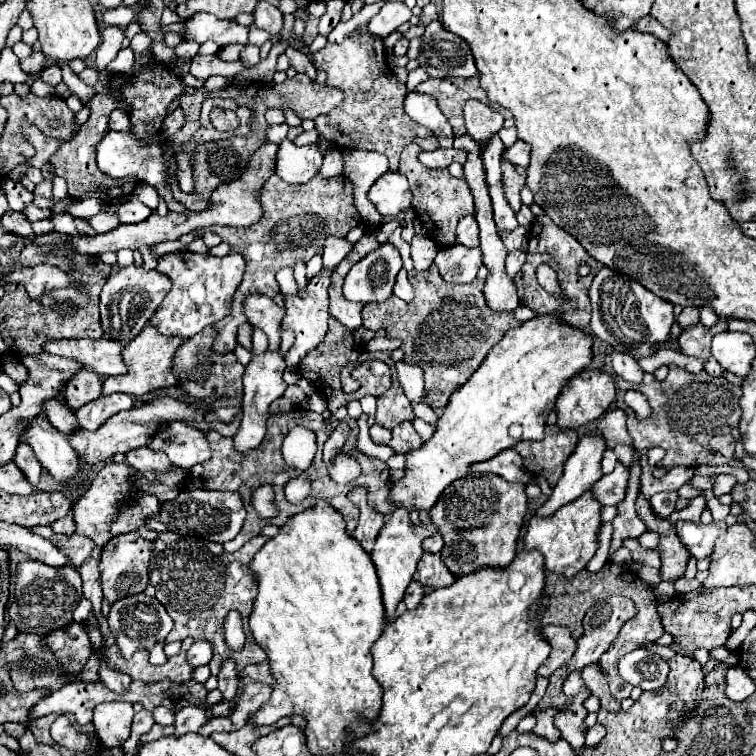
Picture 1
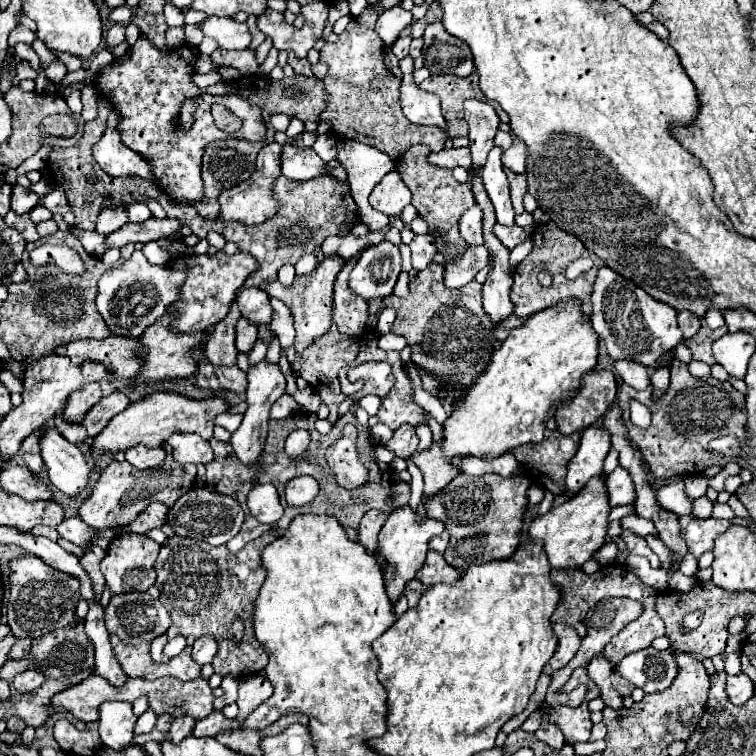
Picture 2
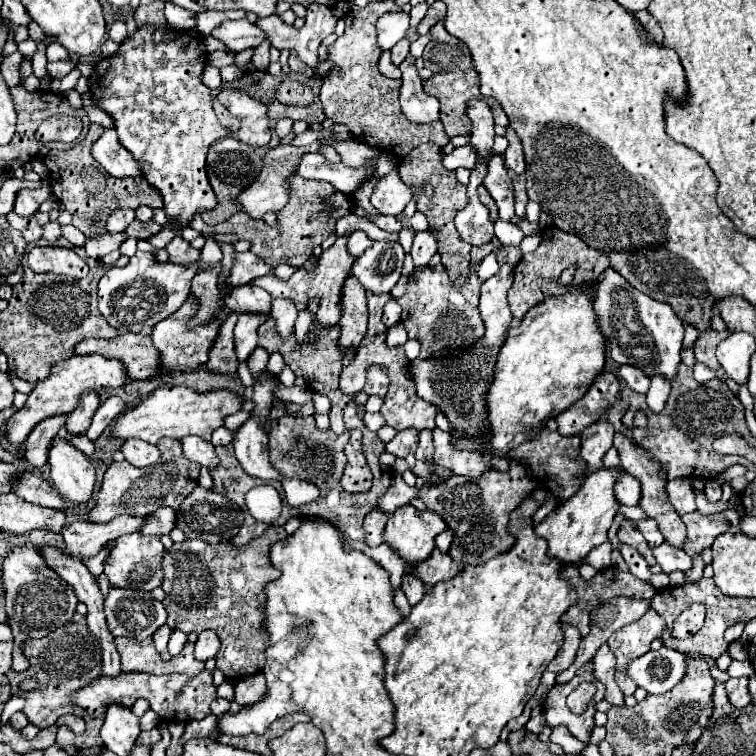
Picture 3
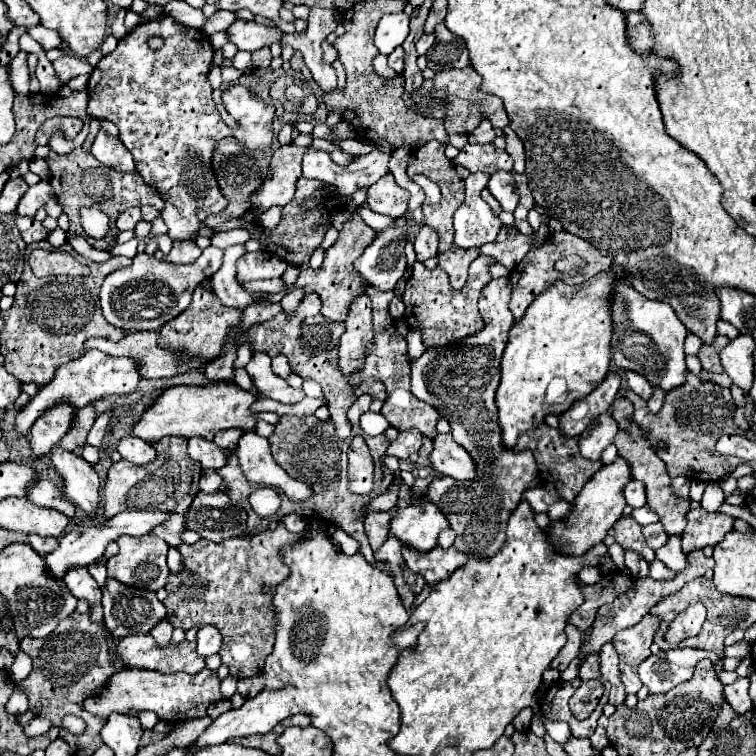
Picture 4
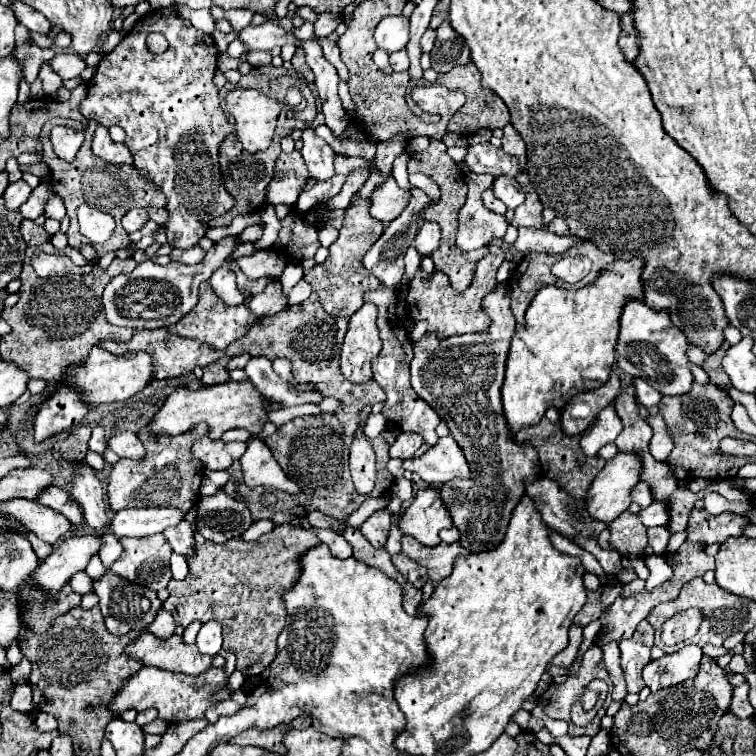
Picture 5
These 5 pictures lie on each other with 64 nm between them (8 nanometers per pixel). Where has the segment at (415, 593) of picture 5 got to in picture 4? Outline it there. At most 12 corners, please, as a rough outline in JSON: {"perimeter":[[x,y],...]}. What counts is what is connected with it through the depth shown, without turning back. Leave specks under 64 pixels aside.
{"perimeter":[[390,538],[374,552],[374,558],[390,568],[392,580],[410,608],[414,598],[402,578],[406,566],[402,544]]}

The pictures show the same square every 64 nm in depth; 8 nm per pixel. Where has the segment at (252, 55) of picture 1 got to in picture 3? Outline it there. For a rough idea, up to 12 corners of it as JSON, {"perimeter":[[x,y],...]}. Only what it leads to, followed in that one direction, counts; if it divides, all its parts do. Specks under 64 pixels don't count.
{"perimeter":[[216,50],[207,64],[217,68],[234,66],[235,53]]}

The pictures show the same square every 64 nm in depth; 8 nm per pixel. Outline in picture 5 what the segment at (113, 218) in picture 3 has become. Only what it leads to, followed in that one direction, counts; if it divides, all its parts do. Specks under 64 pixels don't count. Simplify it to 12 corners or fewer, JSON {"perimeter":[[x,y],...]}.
{"perimeter":[[132,208],[122,218],[126,232],[136,232],[148,220],[146,210]]}

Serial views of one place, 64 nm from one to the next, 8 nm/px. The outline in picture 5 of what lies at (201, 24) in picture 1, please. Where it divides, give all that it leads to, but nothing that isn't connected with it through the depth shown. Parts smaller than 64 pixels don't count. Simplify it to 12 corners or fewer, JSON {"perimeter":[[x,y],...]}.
{"perimeter":[[274,22],[248,24],[238,40],[248,50],[272,50],[274,46],[300,44]]}

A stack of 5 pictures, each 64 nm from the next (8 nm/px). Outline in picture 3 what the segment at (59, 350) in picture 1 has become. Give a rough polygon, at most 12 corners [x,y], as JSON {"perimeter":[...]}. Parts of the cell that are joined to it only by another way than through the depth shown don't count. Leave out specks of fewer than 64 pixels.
{"perimeter":[[150,336],[84,340],[74,354],[122,362],[130,380],[158,374]]}

